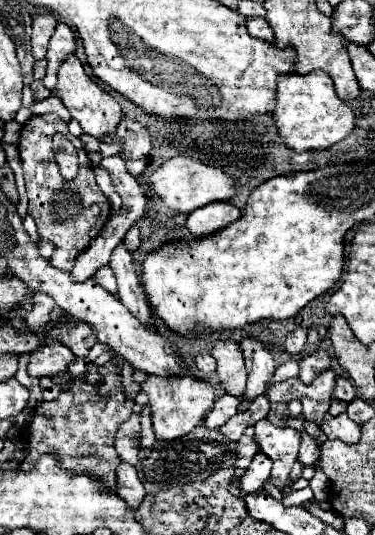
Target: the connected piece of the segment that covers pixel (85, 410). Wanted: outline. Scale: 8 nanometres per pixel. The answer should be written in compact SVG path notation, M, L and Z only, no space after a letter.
M107 362L105 366L99 366L103 380L99 386L91 386L85 384L83 378L73 378L73 386L59 394L53 402L39 402L35 408L35 418L31 422L31 426L25 430L25 440L29 442L29 456L20 462L19 468L23 471L29 471L34 468L39 457L46 453L55 454L59 458L59 462L73 472L93 472L95 476L99 476L105 484L115 486L117 478L115 478L115 468L121 462L119 454L115 452L115 432L119 430L122 424L125 424L131 414L133 414L133 400L129 400L123 390L121 390L121 380L119 380L119 366Z

